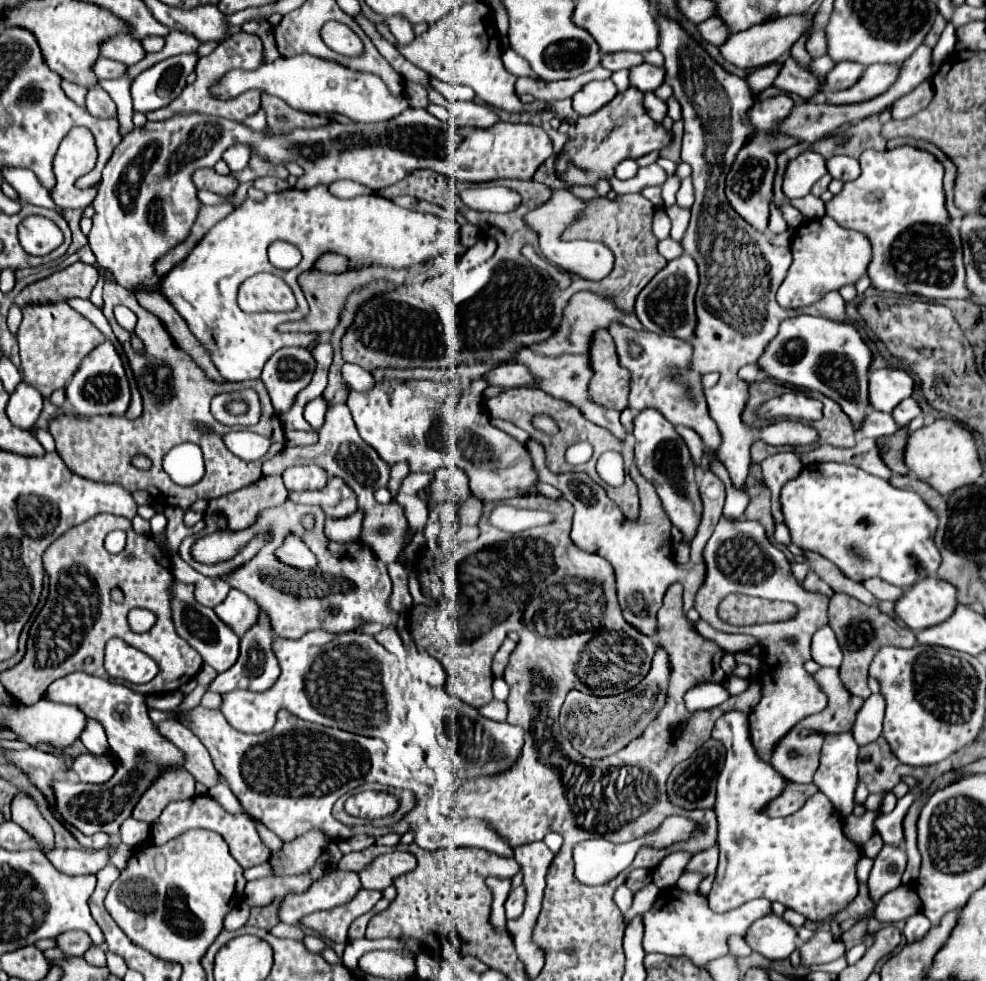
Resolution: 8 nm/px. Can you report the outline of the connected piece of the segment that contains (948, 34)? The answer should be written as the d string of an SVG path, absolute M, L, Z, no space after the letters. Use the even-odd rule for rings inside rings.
M948 22L948 26L946 26L946 30L942 32L942 36L940 36L940 40L938 40L938 44L934 46L934 50L932 50L932 62L934 62L934 74L938 72L938 68L940 68L940 64L944 64L948 58L950 58L950 54L954 52L954 46L956 46L956 34L954 34L954 26Z

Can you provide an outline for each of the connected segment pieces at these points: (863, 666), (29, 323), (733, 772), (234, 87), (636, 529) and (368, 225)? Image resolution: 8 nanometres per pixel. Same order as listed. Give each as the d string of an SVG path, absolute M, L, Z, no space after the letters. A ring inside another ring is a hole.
M834 594L830 598L828 624L836 632L838 644L842 648L842 652L844 652L844 662L840 666L840 680L842 680L844 688L850 694L862 696L862 698L868 698L872 694L870 688L868 688L868 668L870 668L870 662L872 662L874 654L882 646L906 646L906 648L912 648L916 644L916 634L910 628L900 626L894 618L880 612L878 606L866 606L866 604L858 602L852 596L846 596L846 594Z
M64 302L28 304L22 308L22 312L24 318L16 334L22 358L22 380L34 386L44 398L48 398L54 390L66 386L66 382L78 370L82 358L106 338L90 320L86 320Z
M738 710L726 712L722 718L718 718L712 738L720 740L726 746L728 756L726 766L718 778L718 796L714 806L720 824L718 826L720 864L718 876L708 894L710 908L714 912L728 912L732 908L742 906L748 900L768 898L772 902L782 902L784 906L796 910L798 914L814 922L826 920L838 914L840 910L848 908L858 894L856 864L858 858L862 858L862 848L844 834L844 816L834 810L834 804L822 792L812 796L796 814L788 818L764 816L760 808L766 804L766 800L772 800L772 796L780 794L780 790L785 788L786 781L778 772L772 770L772 766L762 764L762 760L758 760L754 746L750 742L748 714Z
M300 54L292 58L276 58L260 70L230 70L216 86L216 94L222 98L236 98L246 90L264 90L278 96L294 110L304 112L330 112L344 114L356 122L384 122L398 116L408 108L404 96L392 96L386 84L368 72L354 72L340 64L334 64L312 54Z
M528 444L530 456L534 460L534 466L540 474L540 482L552 484L558 488L566 500L570 500L576 508L574 512L574 526L572 526L572 542L584 550L594 552L610 560L616 572L616 584L618 584L618 600L622 606L622 614L628 624L632 624L636 630L640 630L646 636L656 634L656 612L662 606L662 598L670 584L678 582L682 586L692 588L692 592L698 592L698 586L702 586L706 578L706 566L702 557L702 551L710 534L714 532L714 526L719 522L724 507L724 484L714 472L704 472L700 482L700 496L702 496L703 514L697 534L690 544L690 560L688 564L678 564L672 558L672 538L670 528L672 522L662 510L662 502L650 482L642 478L638 468L630 468L630 476L638 487L640 499L640 511L636 520L624 518L624 514L618 510L618 506L606 496L604 488L600 488L594 480L588 478L584 472L566 472L566 474L554 474L546 468L544 462L544 446L540 444Z
M314 186L310 190L292 188L266 194L262 202L246 198L236 210L210 228L190 254L160 280L156 290L186 320L190 332L198 338L212 364L226 380L254 380L260 378L262 366L278 348L316 344L316 333L282 333L276 326L306 316L306 298L298 284L298 276L312 270L314 262L326 252L342 254L356 266L408 268L440 254L458 260L466 248L460 242L460 226L454 218L442 220L434 214L412 212L382 196L342 200L332 196L328 186ZM276 240L292 242L302 252L302 262L296 268L280 270L268 262L266 250ZM256 272L280 276L294 290L298 308L290 312L242 312L236 302L238 288Z

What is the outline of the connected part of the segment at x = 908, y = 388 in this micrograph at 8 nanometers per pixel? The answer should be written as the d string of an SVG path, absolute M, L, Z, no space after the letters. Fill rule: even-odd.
M880 368L870 374L870 404L876 410L892 412L912 392L914 378L902 368Z

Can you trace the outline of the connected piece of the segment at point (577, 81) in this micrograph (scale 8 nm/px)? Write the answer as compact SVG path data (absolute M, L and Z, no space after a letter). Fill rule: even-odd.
M596 66L594 70L578 76L578 78L568 78L568 80L558 80L558 82L544 82L544 80L532 80L532 78L518 78L516 82L516 94L532 94L536 100L564 100L572 98L576 90L580 90L586 82L590 80L606 80L610 78L610 70L604 66Z

